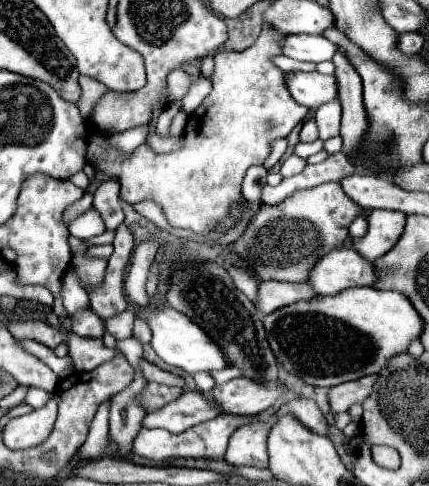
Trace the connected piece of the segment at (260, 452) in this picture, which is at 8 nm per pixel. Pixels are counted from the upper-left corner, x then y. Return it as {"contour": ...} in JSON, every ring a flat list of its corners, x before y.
{"contour":[[272,417,262,423,250,423,240,427,232,433,228,441,226,461,230,465,252,465,258,469,268,467,268,453,266,453,266,439,272,429]]}

